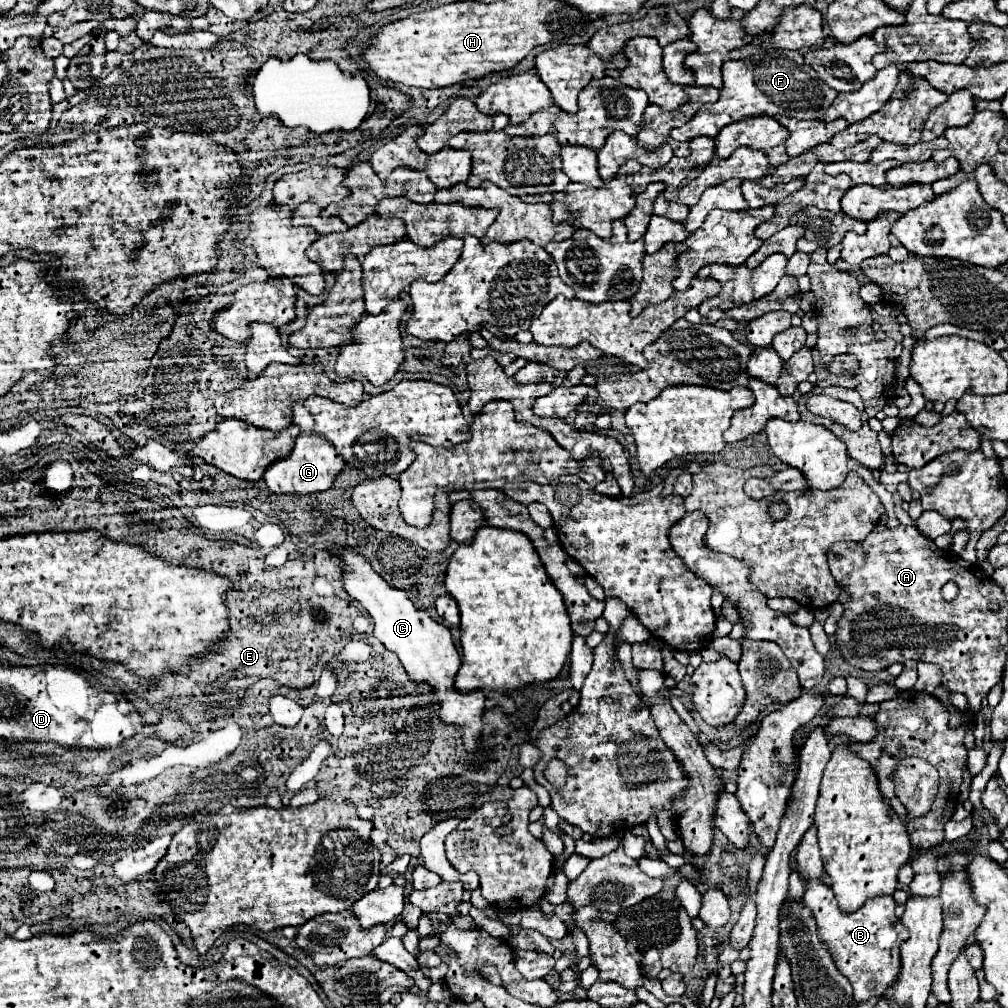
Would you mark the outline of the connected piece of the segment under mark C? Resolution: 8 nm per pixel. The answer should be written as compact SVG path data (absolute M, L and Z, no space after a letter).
M332 547L332 553L344 565L342 577L346 591L370 613L370 617L374 619L374 635L384 643L388 651L398 655L410 681L428 683L432 687L432 693L454 689L452 683L462 661L452 643L448 627L430 619L428 613L416 609L414 603L406 597L406 591L392 589L380 575L376 575L376 571L362 555L344 547Z

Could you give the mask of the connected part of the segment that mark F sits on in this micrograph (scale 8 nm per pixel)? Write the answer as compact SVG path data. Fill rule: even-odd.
M776 49L754 55L744 61L726 61L722 65L724 87L714 105L702 107L686 125L672 129L672 139L690 141L694 137L716 137L726 125L756 115L788 115L794 119L824 119L836 99L836 91L824 83L818 73L804 63L800 51Z

